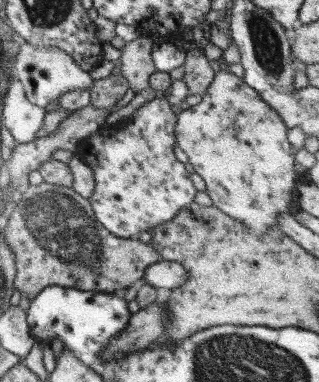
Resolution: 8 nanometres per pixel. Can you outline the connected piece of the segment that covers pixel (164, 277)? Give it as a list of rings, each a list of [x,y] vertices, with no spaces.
[[[161,260],[148,265],[144,271],[143,281],[155,289],[173,289],[183,285],[186,269],[177,262]]]

